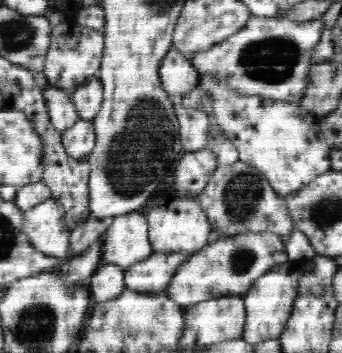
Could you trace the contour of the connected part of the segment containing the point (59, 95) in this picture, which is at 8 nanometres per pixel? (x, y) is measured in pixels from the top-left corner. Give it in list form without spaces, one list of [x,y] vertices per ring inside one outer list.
[[[49,86],[43,92],[43,98],[49,120],[58,131],[71,128],[80,119],[71,93]]]

